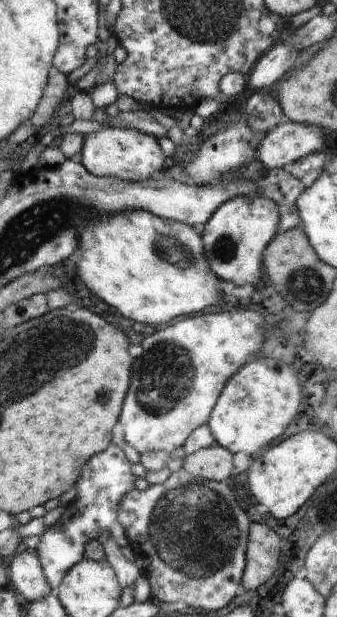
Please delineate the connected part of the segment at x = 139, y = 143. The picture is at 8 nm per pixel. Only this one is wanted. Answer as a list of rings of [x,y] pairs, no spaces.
[[[104,126],[97,133],[84,135],[80,163],[93,176],[114,176],[128,181],[142,181],[163,168],[165,155],[157,139],[133,129]]]

